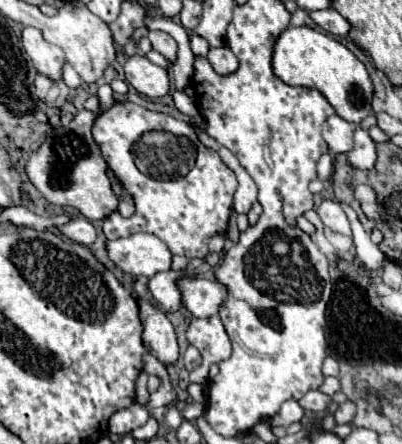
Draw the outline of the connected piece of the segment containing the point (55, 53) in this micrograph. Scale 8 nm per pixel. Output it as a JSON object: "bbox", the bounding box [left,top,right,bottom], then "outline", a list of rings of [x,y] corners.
{"bbox":[21,26,65,80],"outline":[[[25,26],[23,34],[21,34],[21,42],[25,48],[25,54],[33,60],[35,68],[41,74],[47,74],[53,80],[61,78],[61,66],[65,62],[65,54],[61,52],[61,48],[49,44],[39,28],[33,26]]]}

